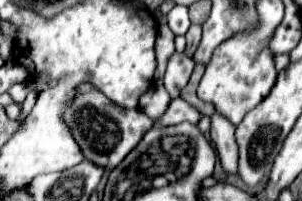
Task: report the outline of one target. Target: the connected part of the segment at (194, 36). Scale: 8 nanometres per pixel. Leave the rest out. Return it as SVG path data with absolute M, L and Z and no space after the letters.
M191 25L191 29L187 31L185 39L187 39L185 55L193 55L193 51L199 47L199 41L201 41L201 29L199 29L199 31L195 31L195 25Z

